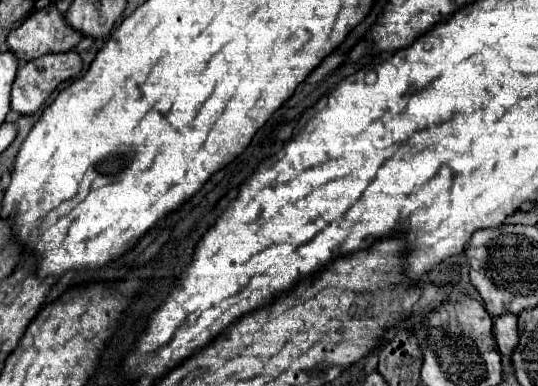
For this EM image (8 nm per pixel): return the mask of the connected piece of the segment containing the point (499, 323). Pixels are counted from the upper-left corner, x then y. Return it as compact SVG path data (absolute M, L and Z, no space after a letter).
M507 312L499 318L495 318L493 334L495 334L495 342L499 344L499 352L511 354L511 350L517 344L517 338L519 338L517 336L517 316Z

